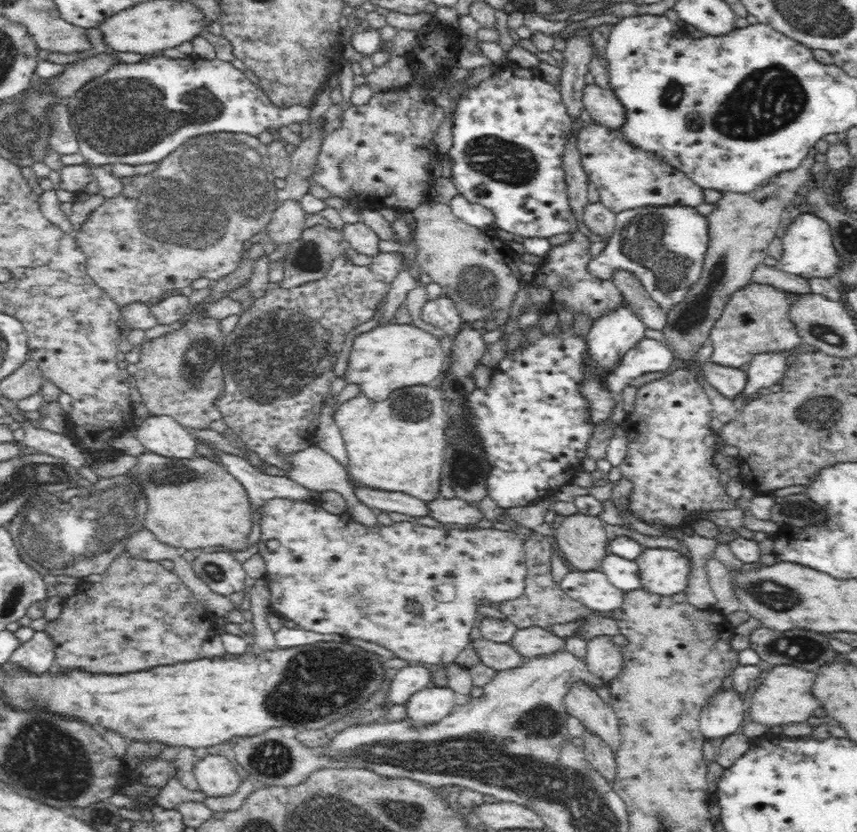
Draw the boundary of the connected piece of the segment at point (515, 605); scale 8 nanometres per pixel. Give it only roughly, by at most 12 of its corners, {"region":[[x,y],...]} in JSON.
{"region":[[524,539],[526,590],[499,610],[517,628],[585,622],[586,641],[619,622],[570,598],[552,578],[552,543]]}

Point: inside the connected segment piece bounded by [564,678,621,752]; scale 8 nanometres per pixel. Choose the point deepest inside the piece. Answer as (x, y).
(582, 701)

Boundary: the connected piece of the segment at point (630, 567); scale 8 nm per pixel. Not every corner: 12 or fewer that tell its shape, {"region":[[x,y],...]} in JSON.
{"region":[[611,554],[602,573],[626,593],[644,589],[636,560]]}

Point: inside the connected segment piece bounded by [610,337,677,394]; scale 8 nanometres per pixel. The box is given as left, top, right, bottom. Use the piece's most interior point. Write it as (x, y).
(649, 355)

